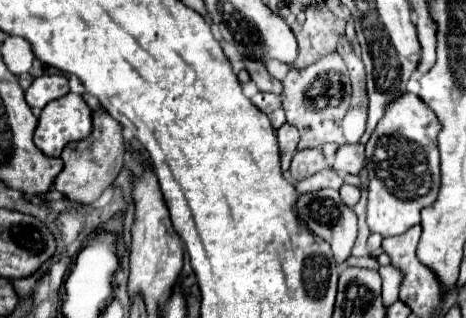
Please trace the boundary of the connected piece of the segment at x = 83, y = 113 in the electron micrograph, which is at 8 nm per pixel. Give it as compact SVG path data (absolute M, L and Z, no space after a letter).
M65 94L49 102L39 114L35 146L47 156L61 156L67 142L91 134L91 108L79 94Z

